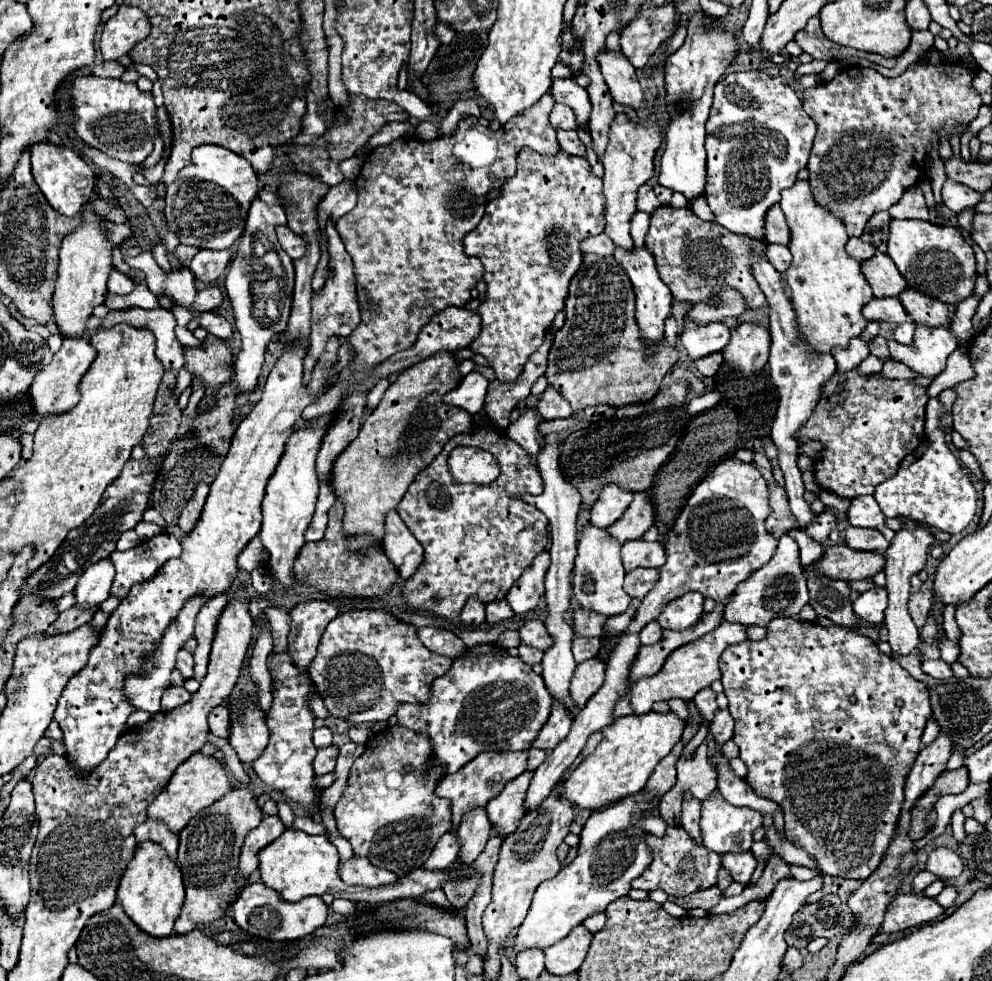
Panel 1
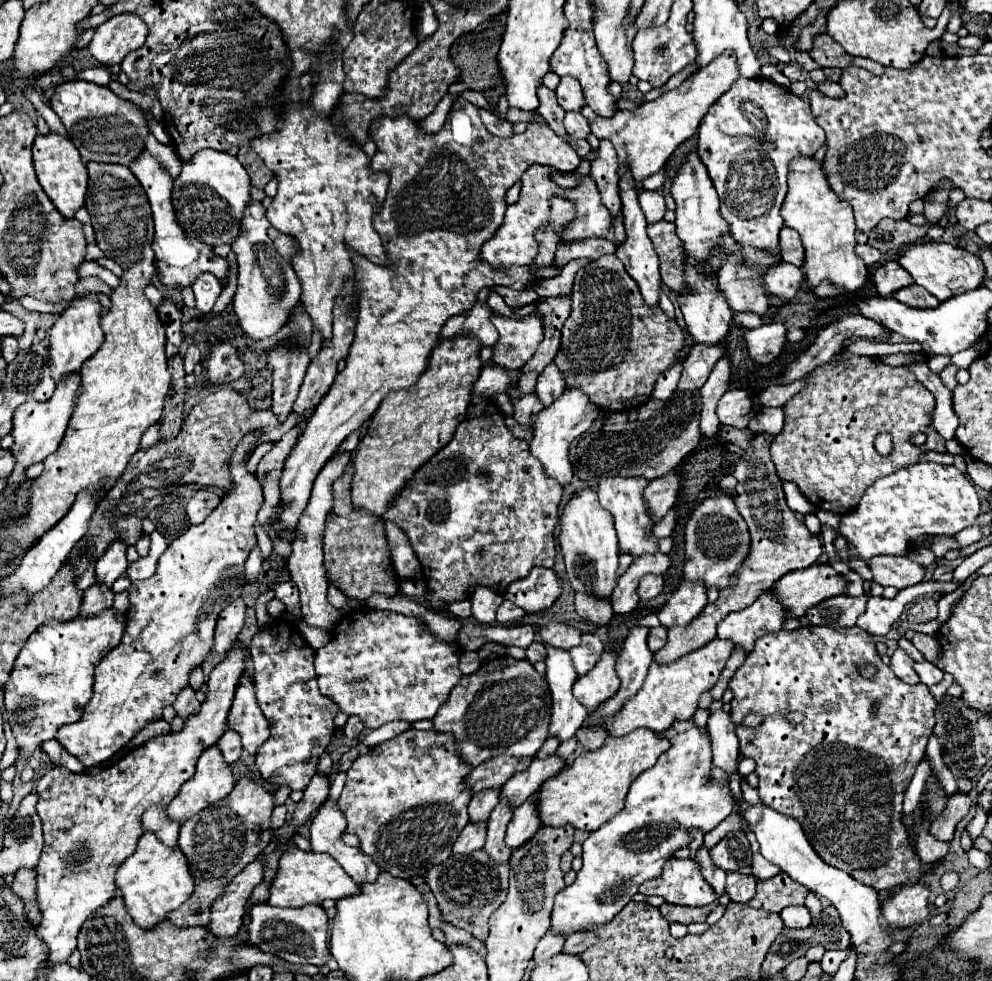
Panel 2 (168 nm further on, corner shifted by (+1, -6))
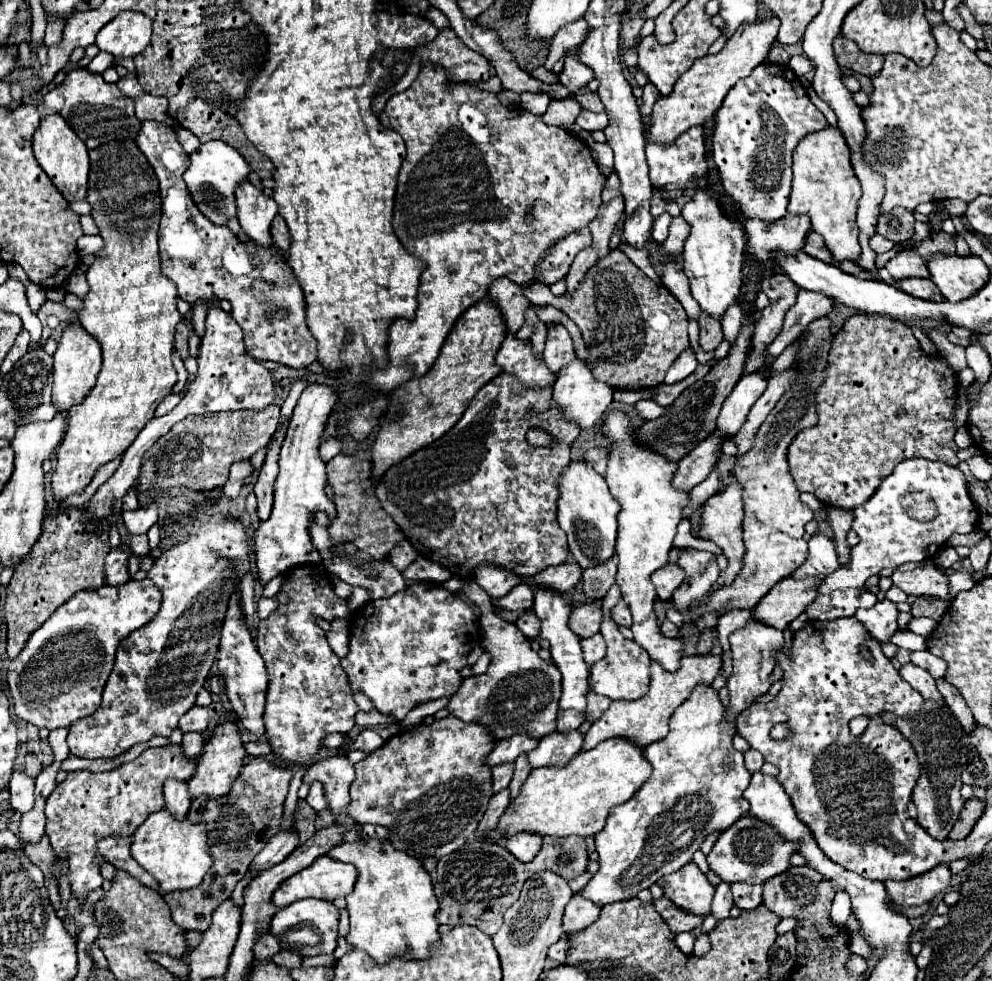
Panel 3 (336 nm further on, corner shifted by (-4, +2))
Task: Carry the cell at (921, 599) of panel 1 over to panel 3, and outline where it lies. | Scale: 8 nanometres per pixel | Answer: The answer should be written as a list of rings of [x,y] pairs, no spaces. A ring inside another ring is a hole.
[[[918,596],[916,602],[912,604],[912,616],[926,616],[932,620],[940,620],[946,608],[948,608],[948,602],[928,598],[928,596]]]

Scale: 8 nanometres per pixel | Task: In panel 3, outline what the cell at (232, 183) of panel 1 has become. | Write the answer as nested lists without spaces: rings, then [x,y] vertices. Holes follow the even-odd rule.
[[[210,140],[206,144],[200,144],[200,148],[190,154],[190,166],[184,172],[184,182],[200,212],[214,224],[226,224],[228,218],[236,216],[234,190],[240,184],[240,180],[248,178],[248,172],[248,162],[234,148],[230,148],[226,142]]]

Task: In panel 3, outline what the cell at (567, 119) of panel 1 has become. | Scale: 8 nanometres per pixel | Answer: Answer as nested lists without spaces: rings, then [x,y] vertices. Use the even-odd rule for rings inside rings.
[[[582,110],[580,116],[576,118],[576,128],[586,130],[586,132],[594,132],[594,130],[604,130],[608,126],[608,116],[602,114],[594,114],[588,110]]]

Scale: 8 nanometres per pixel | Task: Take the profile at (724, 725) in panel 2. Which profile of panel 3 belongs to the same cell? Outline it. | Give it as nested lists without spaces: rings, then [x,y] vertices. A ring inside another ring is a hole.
[[[750,620],[746,628],[736,630],[730,636],[730,648],[732,648],[732,676],[728,678],[728,692],[730,692],[730,708],[726,710],[728,720],[736,720],[736,716],[746,710],[758,696],[766,694],[772,686],[770,674],[776,666],[774,662],[774,650],[780,650],[784,644],[784,634],[776,628],[764,626],[758,620]]]

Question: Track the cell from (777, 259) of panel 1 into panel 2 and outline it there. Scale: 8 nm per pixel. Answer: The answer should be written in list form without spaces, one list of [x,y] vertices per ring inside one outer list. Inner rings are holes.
[[[779,262],[765,274],[767,290],[787,302],[797,294],[801,280],[803,280],[801,270],[789,262]]]

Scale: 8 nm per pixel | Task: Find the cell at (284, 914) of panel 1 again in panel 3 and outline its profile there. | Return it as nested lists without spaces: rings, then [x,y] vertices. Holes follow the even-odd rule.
[[[306,898],[306,900],[298,900],[292,906],[280,908],[274,916],[272,916],[272,934],[280,940],[280,948],[282,950],[290,950],[296,952],[298,956],[318,956],[318,954],[332,954],[336,948],[336,940],[338,940],[338,920],[340,920],[340,910],[326,900],[314,900],[314,898]],[[298,928],[312,928],[316,934],[290,934]]]

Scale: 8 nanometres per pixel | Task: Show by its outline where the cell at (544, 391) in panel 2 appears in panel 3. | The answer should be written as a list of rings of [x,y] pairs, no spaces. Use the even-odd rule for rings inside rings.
[[[548,324],[546,348],[544,348],[544,362],[550,370],[558,372],[564,364],[574,360],[574,344],[568,330],[562,324]]]

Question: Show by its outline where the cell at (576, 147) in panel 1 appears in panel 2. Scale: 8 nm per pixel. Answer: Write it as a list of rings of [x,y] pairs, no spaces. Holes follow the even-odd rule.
[[[541,86],[541,90],[539,90],[539,114],[549,122],[549,126],[553,128],[553,132],[559,136],[559,138],[563,138],[563,140],[569,140],[569,134],[565,132],[565,128],[563,128],[563,116],[565,116],[565,110],[557,104],[557,100],[555,100],[555,92],[553,90],[549,90],[549,88],[545,88],[545,86]]]

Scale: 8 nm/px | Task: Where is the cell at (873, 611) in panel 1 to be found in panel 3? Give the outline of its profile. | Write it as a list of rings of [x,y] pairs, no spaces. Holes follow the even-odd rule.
[[[890,600],[876,602],[868,610],[858,610],[854,618],[866,628],[870,638],[874,638],[880,644],[890,642],[892,634],[898,630],[898,622],[896,622],[898,610],[896,610],[896,604]]]

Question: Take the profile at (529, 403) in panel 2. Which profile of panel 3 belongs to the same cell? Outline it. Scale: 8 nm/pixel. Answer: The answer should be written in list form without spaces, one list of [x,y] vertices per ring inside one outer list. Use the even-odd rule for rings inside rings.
[[[508,334],[498,356],[496,364],[504,368],[504,372],[514,374],[526,386],[552,386],[556,374],[538,358],[530,346],[530,340],[516,340],[514,334]]]

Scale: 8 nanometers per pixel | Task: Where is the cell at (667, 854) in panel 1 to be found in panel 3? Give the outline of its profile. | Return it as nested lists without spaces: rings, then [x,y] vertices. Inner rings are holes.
[[[690,862],[688,866],[684,866],[674,874],[662,876],[658,880],[658,886],[664,890],[664,896],[684,912],[690,912],[696,916],[710,916],[714,886],[698,870],[694,862]]]

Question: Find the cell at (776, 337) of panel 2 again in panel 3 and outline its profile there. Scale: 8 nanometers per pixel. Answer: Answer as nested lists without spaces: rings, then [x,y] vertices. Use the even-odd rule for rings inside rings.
[[[800,290],[798,292],[798,302],[786,312],[782,332],[768,346],[768,354],[774,356],[774,358],[780,356],[784,352],[784,348],[790,346],[808,328],[808,324],[812,320],[830,314],[832,308],[834,308],[834,300],[826,298],[824,294]]]

